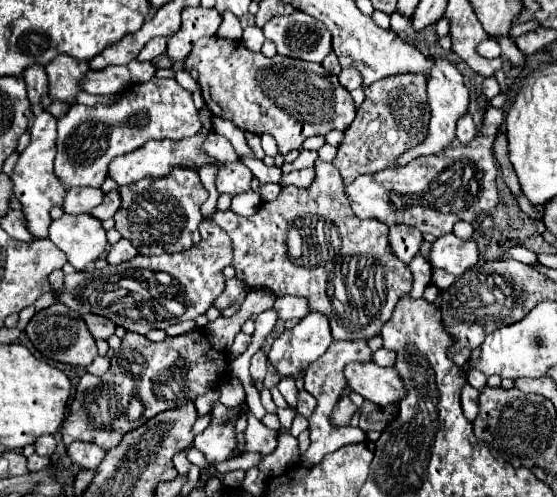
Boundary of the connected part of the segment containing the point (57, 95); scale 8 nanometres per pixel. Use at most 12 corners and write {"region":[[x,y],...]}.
{"region":[[57,55],[45,65],[49,97],[73,101],[87,61]]}

